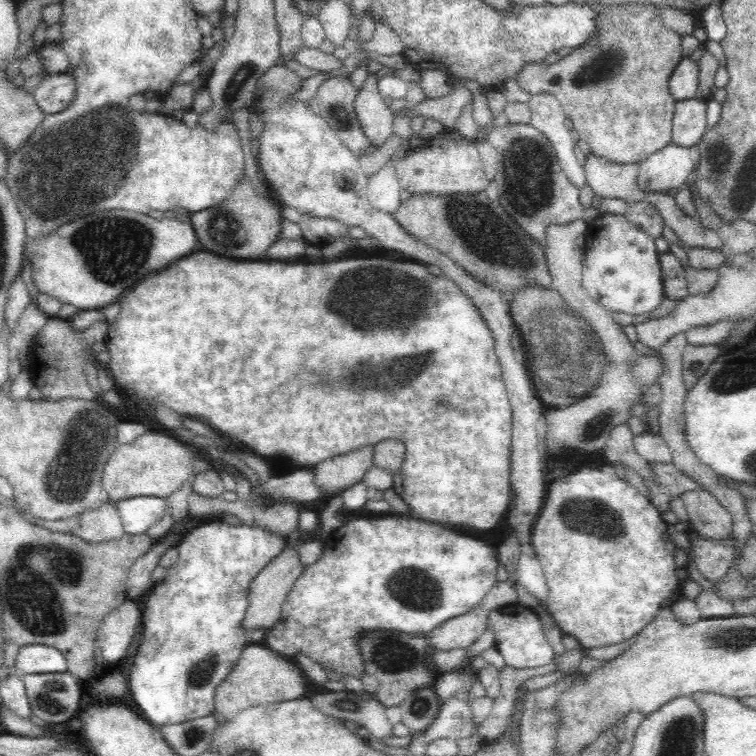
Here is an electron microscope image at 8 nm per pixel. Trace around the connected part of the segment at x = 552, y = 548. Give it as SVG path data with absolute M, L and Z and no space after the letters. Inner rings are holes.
M600 461L588 464L588 466L580 466L575 472L561 478L556 478L548 486L543 507L540 509L538 518L532 525L531 543L536 557L543 568L546 585L548 585L548 598L542 604L546 606L551 618L554 618L562 633L570 634L570 636L578 639L581 650L618 644L632 637L633 634L639 633L662 608L663 600L670 595L675 598L678 594L680 580L676 577L676 570L678 568L674 558L676 546L670 540L668 524L662 519L660 511L648 501L647 494L641 495L634 488L634 485L629 483L623 475L618 475L612 471L607 464L601 467Z

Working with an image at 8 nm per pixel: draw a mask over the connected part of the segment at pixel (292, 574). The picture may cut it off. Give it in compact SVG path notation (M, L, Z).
M285 547L282 553L268 562L266 566L251 580L249 591L247 592L247 611L245 612L242 628L248 633L259 627L269 628L276 624L279 619L283 602L286 600L294 582L303 573L303 562L300 562L298 550L295 548Z

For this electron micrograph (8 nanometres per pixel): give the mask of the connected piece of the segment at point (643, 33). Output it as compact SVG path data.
M620 3L599 7L592 38L560 58L560 72L550 72L552 66L544 62L526 63L515 82L532 95L554 95L560 101L566 118L572 120L580 140L590 147L590 154L618 164L641 163L671 142L677 100L670 94L669 83L672 72L684 57L681 56L680 39L680 34L664 27L659 7L653 4Z

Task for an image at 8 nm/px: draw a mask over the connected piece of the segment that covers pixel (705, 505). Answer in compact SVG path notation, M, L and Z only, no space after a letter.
M704 489L681 494L691 520L692 530L704 538L725 542L731 538L733 520L731 514L714 495Z

